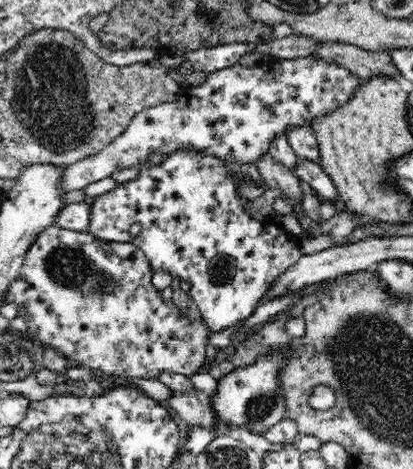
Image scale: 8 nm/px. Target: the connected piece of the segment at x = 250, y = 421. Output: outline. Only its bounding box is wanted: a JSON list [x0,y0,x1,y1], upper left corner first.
[210,357,286,436]

